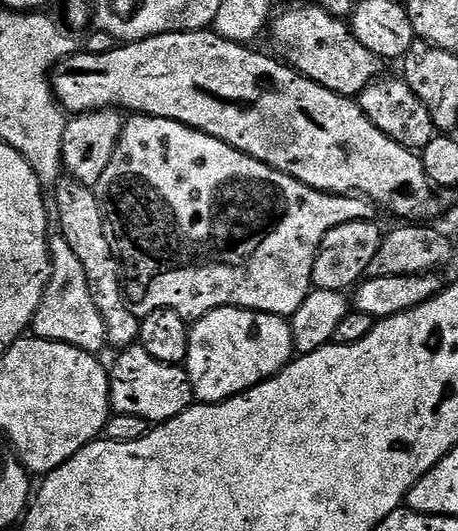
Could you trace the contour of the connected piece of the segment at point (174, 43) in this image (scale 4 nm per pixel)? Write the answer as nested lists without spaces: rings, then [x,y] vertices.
[[[203,30],[201,32],[165,32],[156,34],[152,38],[143,40],[131,40],[116,46],[108,54],[92,54],[82,50],[77,54],[68,57],[54,69],[50,77],[50,87],[54,89],[54,98],[62,105],[63,109],[70,114],[81,114],[83,112],[101,112],[103,108],[112,108],[115,110],[127,110],[139,116],[151,116],[152,118],[168,118],[172,122],[180,122],[189,128],[200,130],[212,138],[220,138],[220,142],[228,142],[236,150],[272,166],[289,176],[295,176],[304,186],[312,186],[321,192],[330,192],[334,196],[360,196],[373,202],[379,209],[387,208],[394,216],[399,216],[402,222],[426,222],[429,216],[438,208],[438,200],[435,189],[432,187],[426,171],[422,165],[422,158],[419,153],[411,152],[410,149],[400,146],[400,142],[392,142],[388,134],[380,134],[372,122],[360,110],[357,99],[349,96],[341,96],[316,82],[312,82],[307,76],[302,76],[289,64],[281,59],[273,60],[270,56],[265,56],[262,52],[253,52],[253,47],[245,44],[237,44],[231,40],[226,40],[220,33],[213,30]]]

